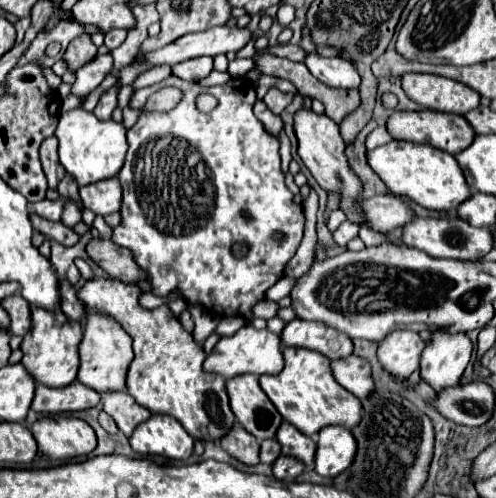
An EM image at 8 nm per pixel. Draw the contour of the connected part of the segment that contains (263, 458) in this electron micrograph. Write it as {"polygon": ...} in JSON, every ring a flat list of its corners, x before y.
{"polygon":[[266,439,260,443,260,463,274,463,280,455,280,443,276,439]]}

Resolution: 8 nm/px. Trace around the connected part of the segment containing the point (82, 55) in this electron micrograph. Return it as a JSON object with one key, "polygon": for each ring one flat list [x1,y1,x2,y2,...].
{"polygon":[[82,35,82,37,74,39,74,41,68,45,68,49,66,49,66,53,62,55,62,59,66,61,66,65,68,65,70,71,76,71,76,69,84,67,86,63,90,63,90,61,96,57,96,53,98,53,98,49,96,49,96,45,90,41,90,35]]}

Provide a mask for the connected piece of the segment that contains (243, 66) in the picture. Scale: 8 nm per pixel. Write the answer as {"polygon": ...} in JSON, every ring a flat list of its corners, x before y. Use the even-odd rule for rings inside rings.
{"polygon":[[235,58,228,64,228,73,231,77,245,76,253,68,254,61,252,58]]}

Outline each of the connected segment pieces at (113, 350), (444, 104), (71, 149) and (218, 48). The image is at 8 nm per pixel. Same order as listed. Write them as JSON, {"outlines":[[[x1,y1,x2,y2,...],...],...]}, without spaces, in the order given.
{"outlines":[[[84,307,86,315,84,315,84,337,82,343,78,345,78,355,80,355,80,369,76,379,102,393,102,391,122,391,126,385,126,371,128,365,134,357,132,353,132,339,130,335,114,321,110,319,110,315,94,311,90,307]],[[428,73,402,75,402,89,414,103,444,113,466,115,480,103,480,95,464,83]],[[78,107,60,115,56,137,60,141,60,147,58,147,60,163,70,175,74,175,78,185,90,185,102,179,116,177,124,165,128,141,126,141,126,129,122,123,116,123,112,119,100,121,94,113,88,113,82,107]],[[214,27,210,31,198,31,184,35,176,39,174,43,166,45,164,49,150,53,150,63,154,65,174,65,186,59,210,55,216,57,218,53,230,53,240,51,248,41,252,39,252,33,248,27]]]}

